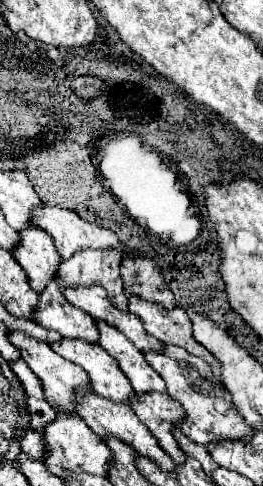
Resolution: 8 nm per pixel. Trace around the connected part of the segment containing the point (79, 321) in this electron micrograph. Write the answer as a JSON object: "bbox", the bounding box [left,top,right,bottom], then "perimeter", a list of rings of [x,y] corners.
{"bbox":[33,282,99,344],"perimeter":[[[49,282],[49,288],[39,292],[33,318],[37,318],[41,326],[57,330],[63,338],[81,338],[93,344],[99,340],[95,320],[87,312],[69,304],[59,292],[57,282]]]}

